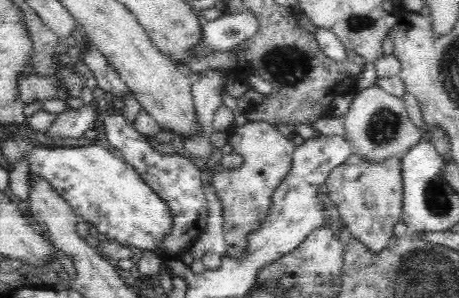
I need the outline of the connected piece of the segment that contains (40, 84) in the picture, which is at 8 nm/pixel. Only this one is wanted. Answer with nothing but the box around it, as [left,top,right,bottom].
[18,70,60,104]

